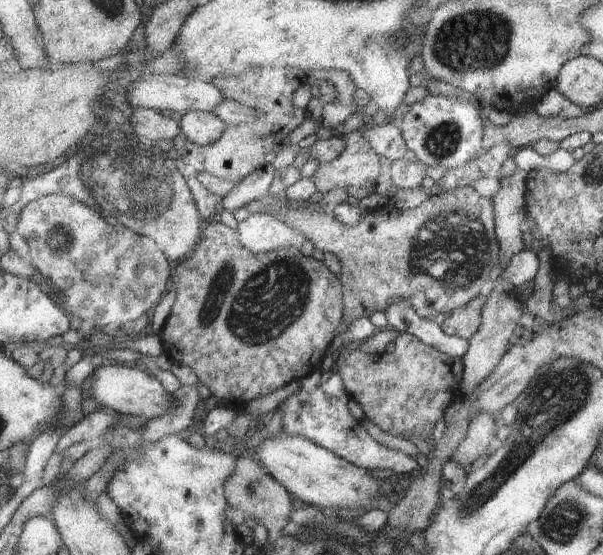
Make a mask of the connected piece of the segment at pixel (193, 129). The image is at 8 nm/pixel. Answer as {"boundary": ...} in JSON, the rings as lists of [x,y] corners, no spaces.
{"boundary":[[[203,111],[184,114],[179,123],[187,138],[205,146],[217,142],[228,127],[215,113]]]}

